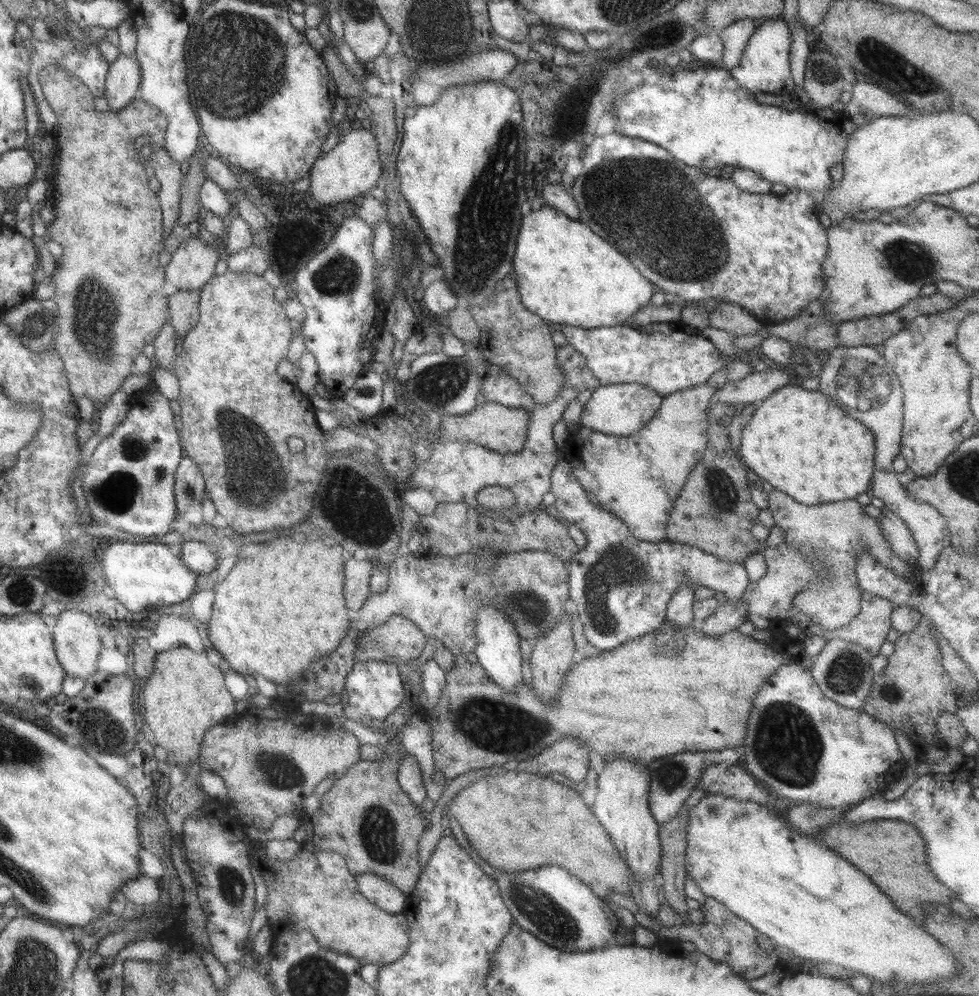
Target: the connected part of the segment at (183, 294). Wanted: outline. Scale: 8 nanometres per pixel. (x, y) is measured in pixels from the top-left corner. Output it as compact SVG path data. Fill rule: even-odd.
M179 290L168 296L169 324L177 336L187 335L198 320L199 290Z

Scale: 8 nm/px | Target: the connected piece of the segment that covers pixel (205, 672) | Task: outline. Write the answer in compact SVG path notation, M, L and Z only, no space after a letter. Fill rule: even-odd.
M174 647L163 652L157 652L154 660L154 669L151 676L143 681L140 696L145 710L145 722L149 724L151 736L155 744L167 751L167 762L177 765L185 771L186 766L198 758L200 746L205 731L213 725L221 724L232 717L235 701L224 685L224 676L221 669L212 665L205 652L196 653L186 647Z

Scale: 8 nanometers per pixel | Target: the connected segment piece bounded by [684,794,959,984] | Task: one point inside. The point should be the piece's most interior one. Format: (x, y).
(790, 887)

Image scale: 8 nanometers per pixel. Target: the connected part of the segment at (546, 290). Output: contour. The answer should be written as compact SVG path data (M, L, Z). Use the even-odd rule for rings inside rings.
M541 206L539 210L523 216L512 270L515 272L512 277L517 282L521 304L531 314L547 323L585 330L623 325L636 310L649 303L652 292L657 290L655 284L639 274L621 252L603 242L603 238L593 234L580 220L569 220L563 212L557 212L552 206Z

